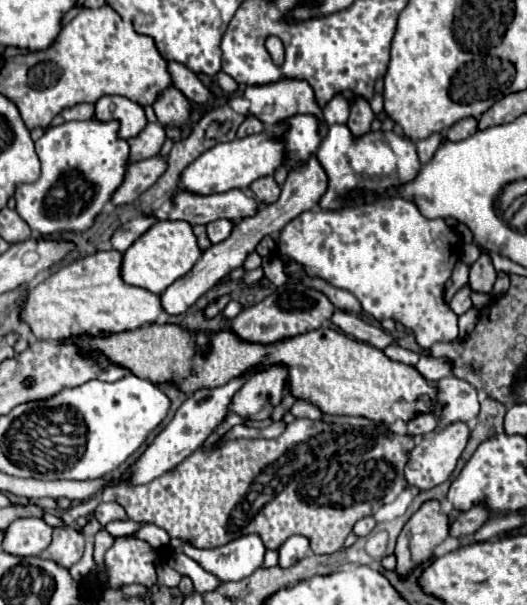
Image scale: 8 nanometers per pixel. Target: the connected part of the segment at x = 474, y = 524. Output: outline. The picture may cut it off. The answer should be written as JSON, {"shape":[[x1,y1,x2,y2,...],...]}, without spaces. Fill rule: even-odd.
{"shape":[[477,503,475,507,471,507,469,511,463,511,455,523,451,525,451,535,453,537,463,537,463,535,471,535,475,533,487,519,489,519,489,509,485,503]]}

